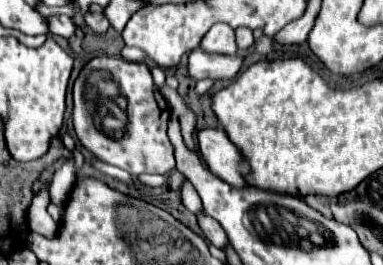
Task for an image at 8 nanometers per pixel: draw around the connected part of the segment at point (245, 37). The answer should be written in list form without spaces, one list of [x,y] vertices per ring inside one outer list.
[[[238,27],[235,30],[235,35],[238,49],[248,49],[252,45],[252,41],[254,41],[254,35],[252,35],[252,31],[248,27]]]

